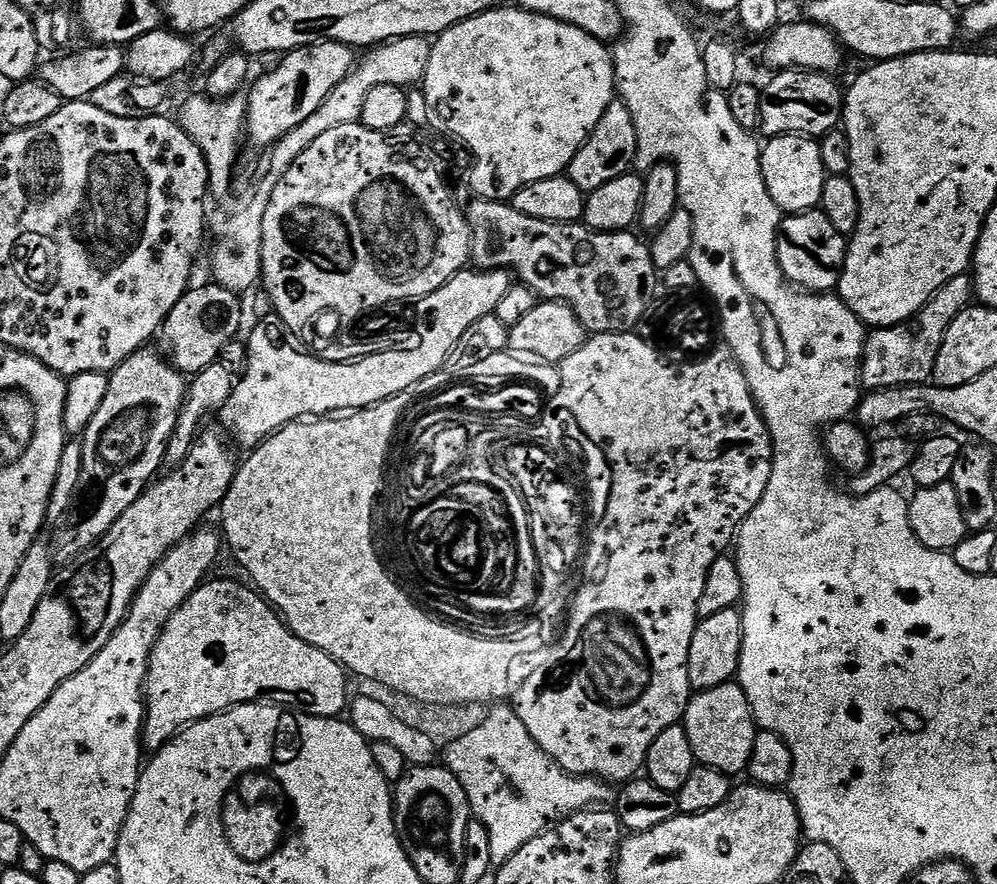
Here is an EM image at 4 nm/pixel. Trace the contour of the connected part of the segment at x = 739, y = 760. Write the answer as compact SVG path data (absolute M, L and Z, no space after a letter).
M729 682L705 692L697 691L688 701L682 727L690 738L697 761L703 767L729 774L743 773L747 769L758 728L752 718L752 707L739 683Z

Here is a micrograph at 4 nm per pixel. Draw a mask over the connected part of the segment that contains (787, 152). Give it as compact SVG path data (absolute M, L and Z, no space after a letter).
M773 136L767 143L760 150L762 178L766 182L770 198L774 198L781 213L819 209L822 186L826 179L819 143L810 136Z

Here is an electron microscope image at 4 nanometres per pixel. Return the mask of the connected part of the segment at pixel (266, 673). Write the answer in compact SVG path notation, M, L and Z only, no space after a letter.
M209 579L201 584L200 588L180 607L179 611L172 616L170 622L165 626L163 634L158 638L158 642L150 654L148 682L144 685L145 706L142 744L145 749L159 750L169 740L174 739L176 735L189 728L192 724L196 724L200 720L205 720L211 716L217 716L220 712L228 712L232 708L237 708L239 704L271 702L277 706L287 706L292 710L306 712L309 716L326 716L329 718L343 717L349 711L350 691L348 692L348 680L350 681L350 676L346 669L330 654L326 654L322 650L302 642L302 638L298 638L288 629L280 613L260 595L259 591L247 583L244 584L239 584L236 580Z

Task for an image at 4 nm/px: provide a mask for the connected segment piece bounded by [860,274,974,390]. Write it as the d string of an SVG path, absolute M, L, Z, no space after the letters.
M965 274L946 282L928 300L926 307L906 322L867 333L864 354L860 358L860 382L865 389L906 388L909 384L927 384L932 380L934 362L950 322L974 300L971 275Z

